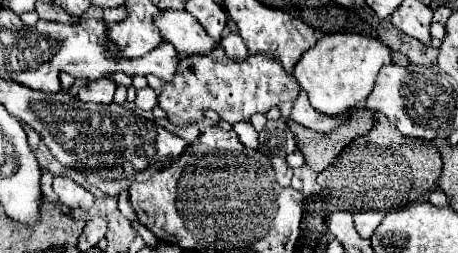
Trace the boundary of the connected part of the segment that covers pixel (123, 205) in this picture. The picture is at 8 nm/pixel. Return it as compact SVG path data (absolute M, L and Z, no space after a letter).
M120 192L120 196L118 196L118 210L124 212L124 216L126 216L128 220L132 220L132 222L136 220L136 214L134 214L130 202L128 202L128 192Z

